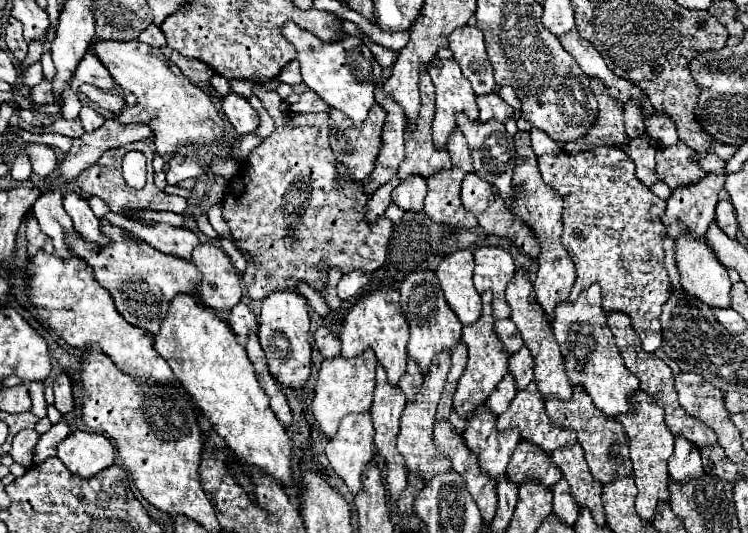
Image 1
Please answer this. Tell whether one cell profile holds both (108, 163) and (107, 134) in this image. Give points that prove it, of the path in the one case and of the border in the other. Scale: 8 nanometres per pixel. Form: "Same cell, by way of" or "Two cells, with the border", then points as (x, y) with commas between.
Two cells, with the border (73, 184), (74, 179), (77, 179), (81, 172), (93, 166), (109, 150), (122, 148), (130, 143), (145, 141)

